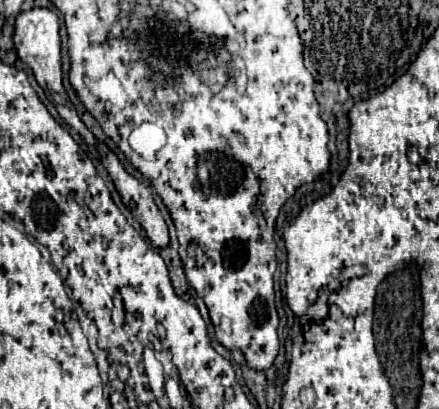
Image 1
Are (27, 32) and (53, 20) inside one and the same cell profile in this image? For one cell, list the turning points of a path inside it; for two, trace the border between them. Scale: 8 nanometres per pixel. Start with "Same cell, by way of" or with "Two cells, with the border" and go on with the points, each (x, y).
Same cell, by way of (28, 40), (43, 40)

